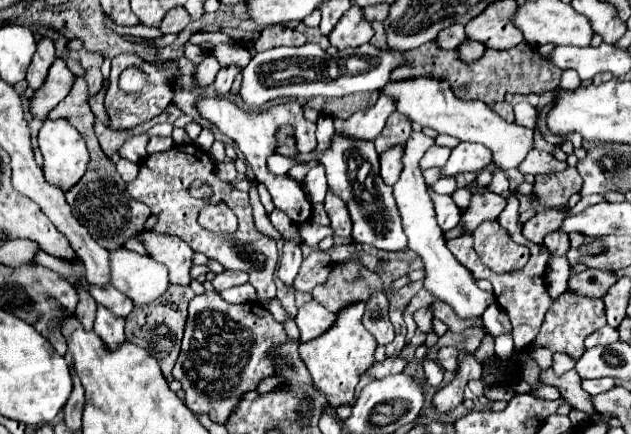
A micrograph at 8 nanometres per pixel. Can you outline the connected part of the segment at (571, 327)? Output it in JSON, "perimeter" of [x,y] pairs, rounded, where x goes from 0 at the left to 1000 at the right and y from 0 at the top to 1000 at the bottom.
{"perimeter":[[[905,668],[892,673],[892,677],[876,696],[870,724],[864,724],[864,742],[861,742],[854,770],[851,770],[848,783],[832,802],[832,811],[829,811],[829,806],[819,811],[819,825],[816,825],[816,829],[800,829],[800,834],[794,834],[797,843],[803,843],[803,853],[794,853],[794,866],[800,871],[800,876],[794,876],[794,885],[797,885],[797,889],[813,889],[816,880],[826,876],[826,843],[829,843],[829,839],[826,839],[823,820],[835,820],[835,816],[842,816],[848,802],[867,802],[867,806],[873,806],[873,811],[895,811],[895,816],[905,820],[908,829],[918,829],[918,825],[924,820],[924,811],[927,811],[927,793],[924,793],[927,779],[930,779],[937,765],[956,756],[959,747],[962,747],[962,737],[959,737],[959,710],[956,710],[956,691],[952,691],[952,687],[924,682],[924,677],[914,677],[914,673],[905,673]]]}

